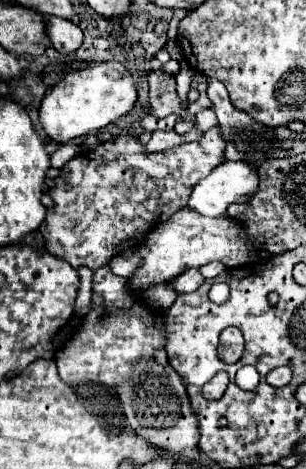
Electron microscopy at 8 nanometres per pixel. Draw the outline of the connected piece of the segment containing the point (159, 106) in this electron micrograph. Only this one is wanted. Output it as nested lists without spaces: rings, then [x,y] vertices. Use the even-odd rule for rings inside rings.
[[[155,70],[149,74],[149,106],[151,116],[157,118],[165,118],[173,112],[187,118],[187,112],[183,110],[175,90],[175,78],[165,74],[163,70]]]

